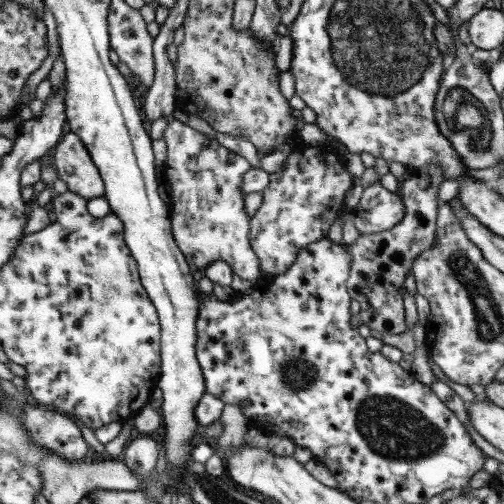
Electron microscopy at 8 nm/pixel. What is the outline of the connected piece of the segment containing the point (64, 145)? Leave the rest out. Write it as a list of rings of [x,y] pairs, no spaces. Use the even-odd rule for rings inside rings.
[[[67,132],[52,151],[58,175],[71,192],[83,198],[106,195],[106,184],[87,146],[75,133]]]

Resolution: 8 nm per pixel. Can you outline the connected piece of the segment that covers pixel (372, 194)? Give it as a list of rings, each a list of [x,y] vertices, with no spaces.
[[[378,180],[362,190],[359,201],[351,211],[354,214],[353,226],[359,235],[373,235],[374,233],[390,229],[397,224],[403,217],[403,213],[405,213],[405,206],[403,206],[398,192],[385,190]]]

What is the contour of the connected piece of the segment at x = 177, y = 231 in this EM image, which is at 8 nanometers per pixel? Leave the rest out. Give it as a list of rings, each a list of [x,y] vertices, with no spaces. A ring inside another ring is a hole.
[[[176,119],[169,123],[163,139],[167,144],[163,176],[173,186],[169,207],[174,237],[190,268],[197,272],[203,269],[205,273],[215,260],[225,260],[235,275],[253,284],[263,271],[252,244],[253,217],[245,208],[245,193],[241,189],[243,176],[252,168],[249,160],[216,140],[198,135]]]

